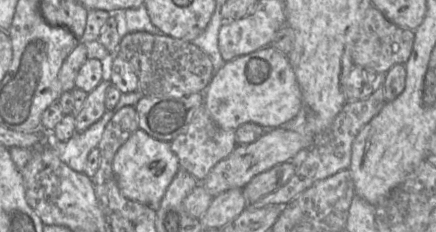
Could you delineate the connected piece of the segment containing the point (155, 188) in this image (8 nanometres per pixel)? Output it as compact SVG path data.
M138 128L116 152L112 168L121 194L146 206L158 209L167 187L179 168L178 157L172 151L170 142L160 141Z

